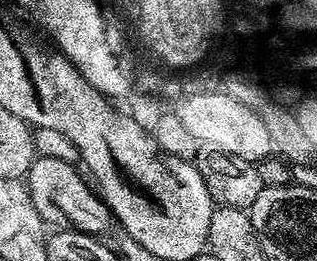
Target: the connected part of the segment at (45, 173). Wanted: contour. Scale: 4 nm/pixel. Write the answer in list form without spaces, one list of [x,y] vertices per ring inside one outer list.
[[[38,156],[28,173],[30,197],[43,221],[63,220],[66,223],[63,225],[67,229],[103,234],[102,232],[109,230],[110,224],[115,223],[114,214],[101,195],[92,187],[91,181],[81,171],[78,173],[78,170],[75,165],[60,162],[60,158]]]

